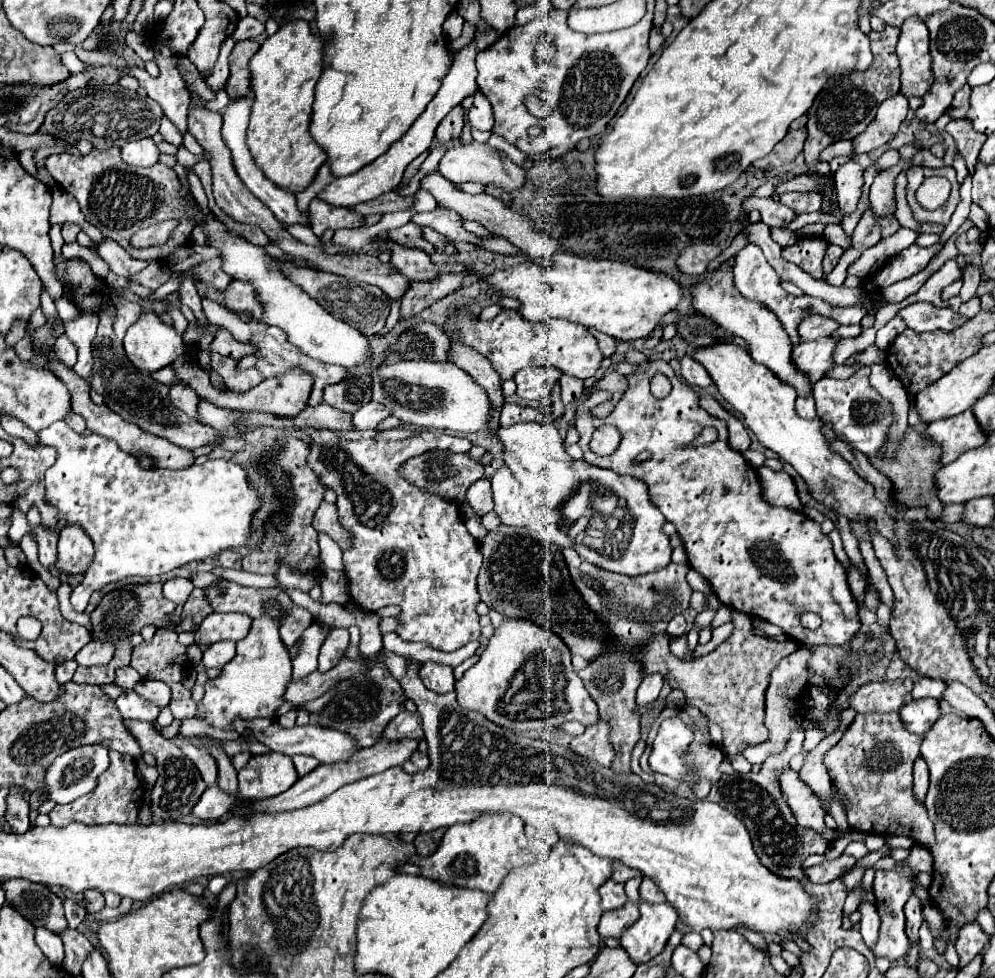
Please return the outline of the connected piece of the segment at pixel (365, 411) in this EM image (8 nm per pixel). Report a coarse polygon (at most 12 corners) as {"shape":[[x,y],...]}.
{"shape":[[371,401],[353,415],[355,429],[375,429],[391,415]]}

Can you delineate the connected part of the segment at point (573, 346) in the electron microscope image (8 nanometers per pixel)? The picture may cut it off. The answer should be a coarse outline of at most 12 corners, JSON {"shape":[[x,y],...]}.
{"shape":[[515,309],[449,329],[501,379],[545,365],[585,381],[603,361],[585,325]]}

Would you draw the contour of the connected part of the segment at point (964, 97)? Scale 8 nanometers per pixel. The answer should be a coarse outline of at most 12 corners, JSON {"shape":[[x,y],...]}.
{"shape":[[965,85],[955,93],[947,115],[963,119],[969,107],[971,87]]}

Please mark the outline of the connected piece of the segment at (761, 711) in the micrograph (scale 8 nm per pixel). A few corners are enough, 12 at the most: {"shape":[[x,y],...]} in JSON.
{"shape":[[733,633],[683,661],[669,637],[639,647],[643,675],[659,673],[723,731],[729,755],[769,739],[765,687],[795,641]]}

